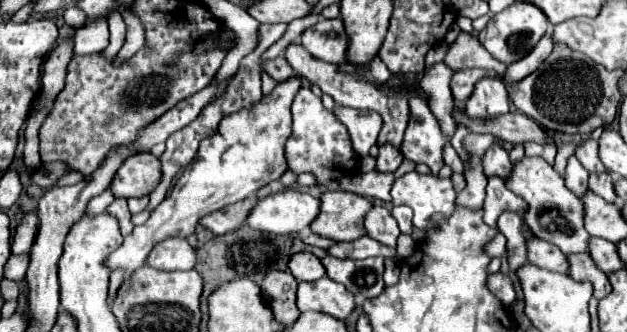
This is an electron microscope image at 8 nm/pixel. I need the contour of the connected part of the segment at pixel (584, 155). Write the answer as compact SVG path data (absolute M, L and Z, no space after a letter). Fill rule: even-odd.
M588 139L582 147L576 147L574 155L578 157L578 161L584 165L584 169L588 173L604 173L606 171L606 167L602 165L602 161L598 157L598 141Z

